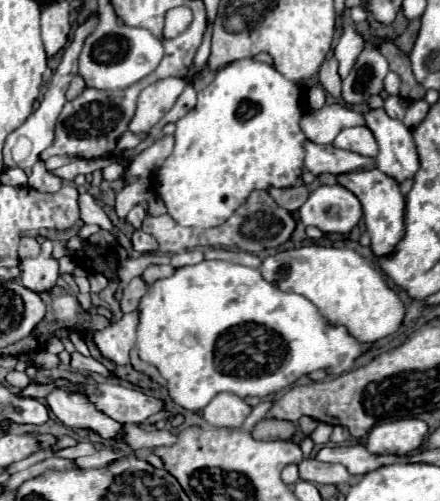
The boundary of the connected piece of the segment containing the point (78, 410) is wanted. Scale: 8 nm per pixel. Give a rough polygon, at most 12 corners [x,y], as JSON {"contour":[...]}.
{"contour":[[53,390],[51,412],[73,430],[103,440],[123,436],[123,422],[103,414],[85,394]]}

